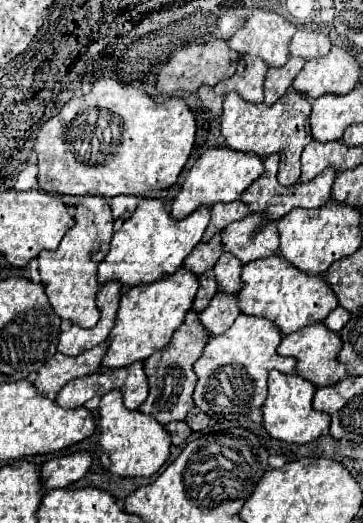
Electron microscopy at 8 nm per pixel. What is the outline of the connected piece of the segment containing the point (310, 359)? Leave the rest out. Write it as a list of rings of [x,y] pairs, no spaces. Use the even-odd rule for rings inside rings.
[[[315,323],[309,325],[305,329],[301,329],[299,333],[293,333],[289,337],[283,337],[277,353],[283,357],[293,357],[297,361],[297,375],[305,377],[307,381],[311,381],[315,387],[329,387],[335,385],[337,381],[341,381],[347,375],[347,369],[343,363],[337,361],[337,353],[341,351],[341,339],[337,333],[329,331],[323,323]]]

